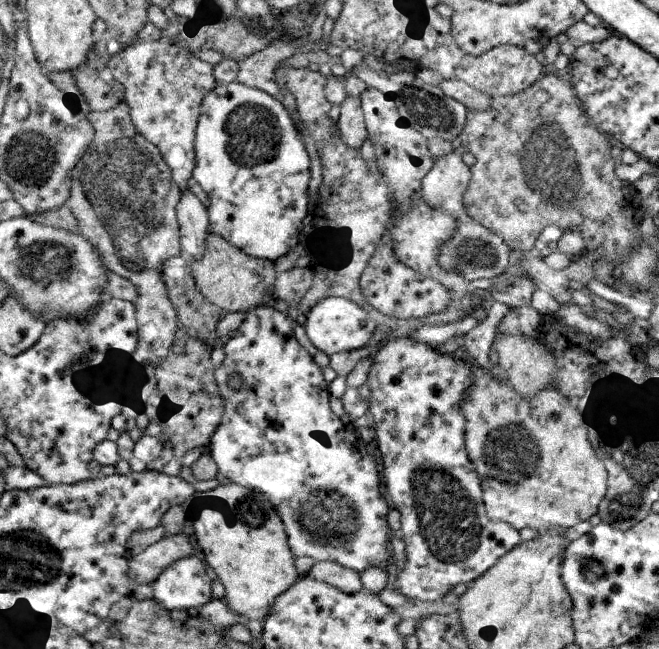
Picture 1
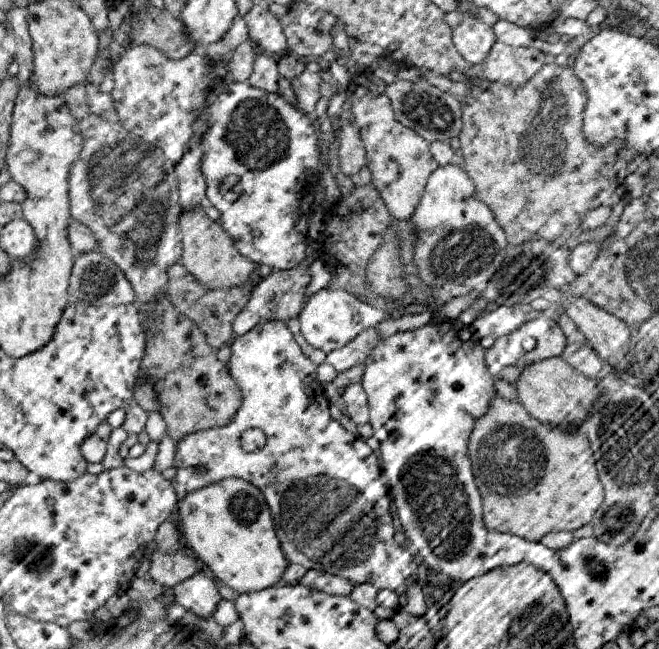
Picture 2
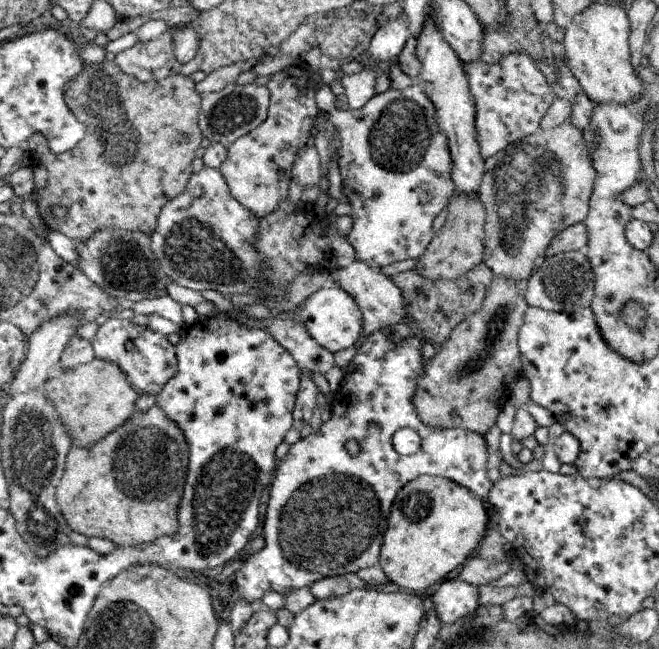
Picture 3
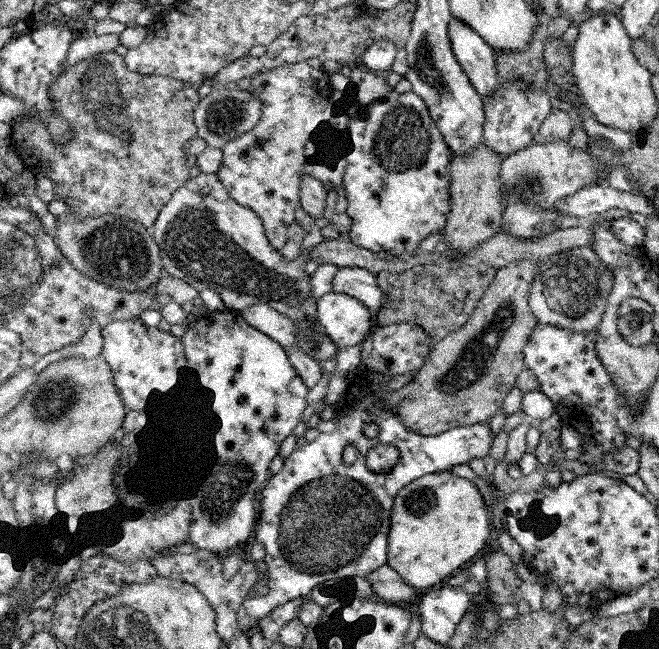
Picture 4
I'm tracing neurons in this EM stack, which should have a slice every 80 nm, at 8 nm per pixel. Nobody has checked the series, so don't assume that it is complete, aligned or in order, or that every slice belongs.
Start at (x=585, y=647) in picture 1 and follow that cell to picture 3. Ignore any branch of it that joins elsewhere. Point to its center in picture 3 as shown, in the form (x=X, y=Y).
(x=233, y=393)

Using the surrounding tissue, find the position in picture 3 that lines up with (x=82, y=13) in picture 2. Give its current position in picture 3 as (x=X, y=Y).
(x=576, y=13)

